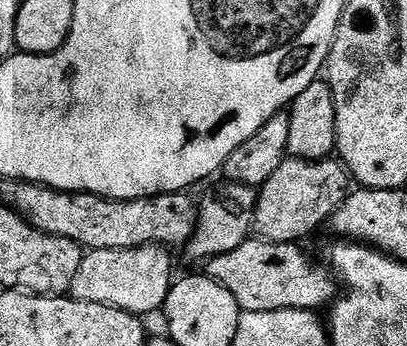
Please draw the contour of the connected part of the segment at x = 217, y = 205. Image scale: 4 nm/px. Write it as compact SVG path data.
M223 181L198 199L196 229L190 241L184 244L182 254L192 263L207 264L209 259L231 253L254 235L257 188L231 181Z

